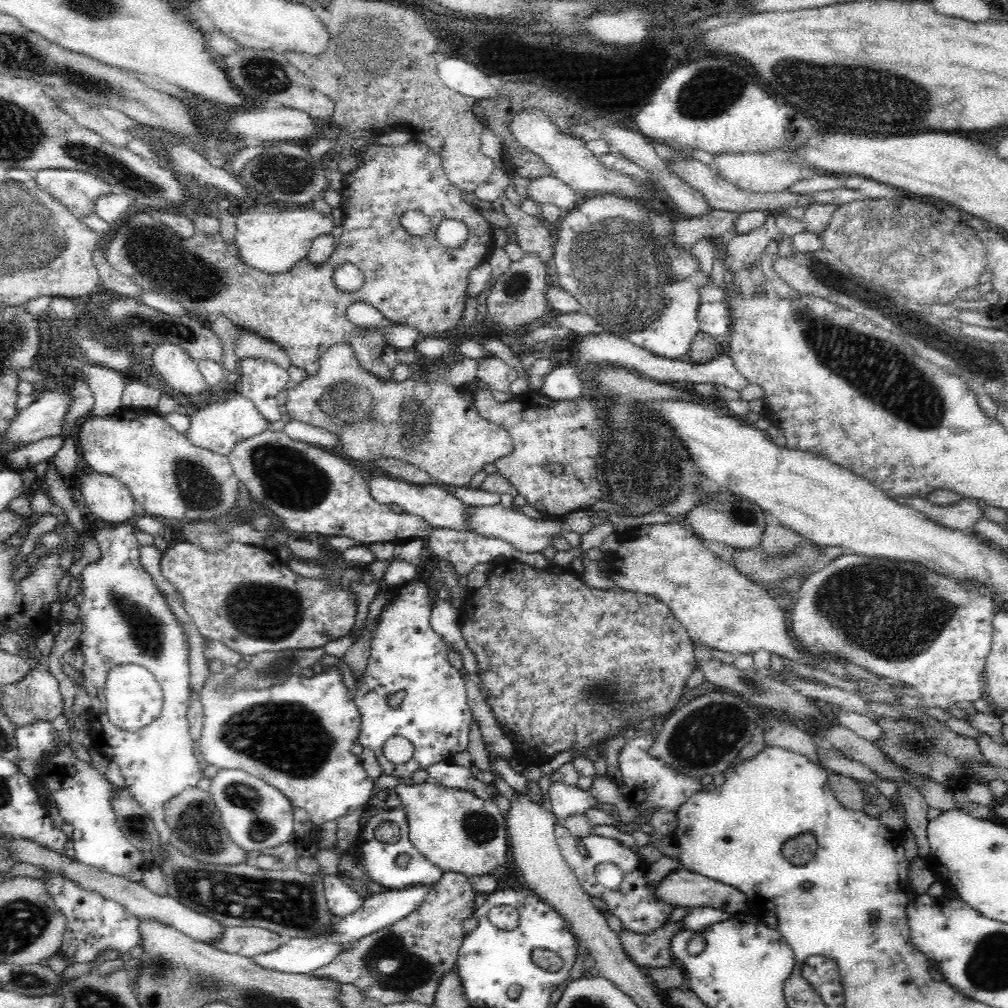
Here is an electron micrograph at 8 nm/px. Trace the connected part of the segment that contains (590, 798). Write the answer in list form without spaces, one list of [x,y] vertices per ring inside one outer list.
[[[552,782],[548,795],[556,825],[574,814],[586,814],[590,808],[600,806],[600,802],[587,790],[584,783],[567,785],[562,782]]]

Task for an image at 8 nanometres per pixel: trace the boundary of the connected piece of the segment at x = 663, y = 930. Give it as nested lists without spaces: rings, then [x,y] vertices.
[[[682,921],[669,922],[650,934],[622,929],[619,934],[621,948],[636,966],[642,968],[664,968],[672,964],[671,939],[684,931]]]

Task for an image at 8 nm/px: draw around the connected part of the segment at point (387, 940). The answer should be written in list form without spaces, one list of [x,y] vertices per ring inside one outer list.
[[[454,872],[444,873],[437,886],[426,895],[424,902],[417,910],[390,926],[376,929],[376,932],[372,932],[369,936],[360,938],[347,951],[342,951],[334,957],[331,963],[313,970],[310,974],[316,978],[332,978],[342,984],[356,985],[364,998],[378,1000],[386,1006],[395,1002],[408,1001],[435,1006],[436,989],[441,977],[455,966],[459,949],[465,940],[466,934],[462,929],[462,923],[468,918],[475,917],[477,912],[476,895],[477,892],[468,882],[468,877]]]

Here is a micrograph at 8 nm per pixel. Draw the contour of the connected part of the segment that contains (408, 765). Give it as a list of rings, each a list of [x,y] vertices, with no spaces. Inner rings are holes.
[[[423,577],[391,589],[388,600],[379,614],[380,622],[374,630],[370,642],[370,658],[364,671],[364,676],[358,680],[354,690],[354,704],[360,713],[359,738],[363,748],[374,752],[382,770],[388,776],[412,776],[416,770],[426,770],[431,764],[447,761],[454,754],[466,750],[468,732],[472,722],[471,708],[467,703],[466,684],[459,669],[454,668],[448,658],[448,645],[432,630],[429,618],[432,607],[432,597]],[[395,692],[402,693],[400,708],[391,708],[390,696]],[[392,736],[403,736],[414,747],[414,754],[404,764],[390,762],[383,753],[384,742]]]

